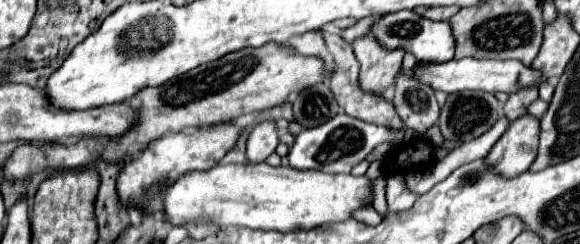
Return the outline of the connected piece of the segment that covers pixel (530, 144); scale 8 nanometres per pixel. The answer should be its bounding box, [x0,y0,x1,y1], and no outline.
[487,114,539,176]

